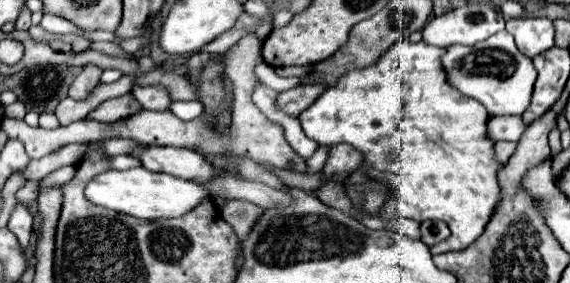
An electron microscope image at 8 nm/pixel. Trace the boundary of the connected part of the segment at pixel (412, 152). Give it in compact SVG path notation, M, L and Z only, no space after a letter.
M404 37L404 39L398 39L372 67L366 67L366 69L352 69L350 73L340 75L340 79L338 79L338 83L336 83L334 87L328 87L308 109L304 109L304 111L298 115L298 119L300 119L300 123L302 123L302 129L304 129L304 133L306 133L310 139L314 139L318 145L336 145L336 143L350 143L350 145L354 145L354 147L356 147L358 151L362 151L362 155L364 155L364 161L362 161L362 167L366 169L364 175L366 175L368 179L372 179L372 181L386 183L386 185L392 187L392 197L380 207L378 217L382 217L382 219L398 219L398 217L402 217L402 219L414 219L414 221L418 221L418 223L426 221L426 219L442 219L442 221L450 227L452 235L450 235L443 244L434 245L431 248L432 255L446 253L446 251L460 251L462 247L468 247L470 243L474 243L474 241L484 233L484 227L488 225L490 217L496 213L498 203L500 203L498 171L502 169L502 163L496 161L494 141L488 137L488 127L486 127L486 123L488 123L488 119L490 119L490 113L488 113L486 107L482 107L482 103L478 103L476 99L462 95L462 93L456 91L454 87L448 87L446 71L444 71L442 63L440 63L440 57L442 57L442 55L444 55L444 49L432 47L432 45L424 43L424 41L410 43L406 37Z

